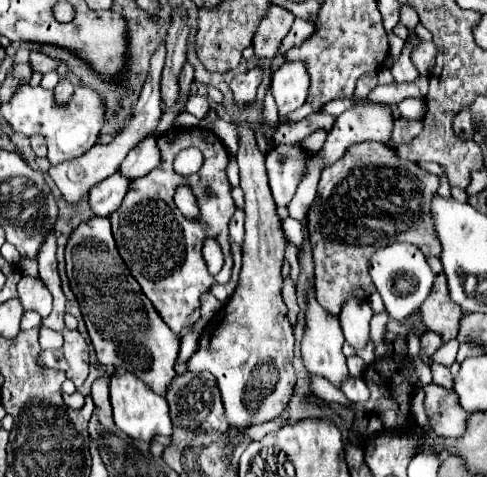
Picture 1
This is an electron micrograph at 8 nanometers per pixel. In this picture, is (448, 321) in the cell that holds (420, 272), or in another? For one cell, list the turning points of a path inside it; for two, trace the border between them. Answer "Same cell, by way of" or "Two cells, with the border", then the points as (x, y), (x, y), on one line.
Two cells, with the border (419, 311), (422, 302), (430, 295), (434, 285), (434, 273), (428, 264), (427, 257)

